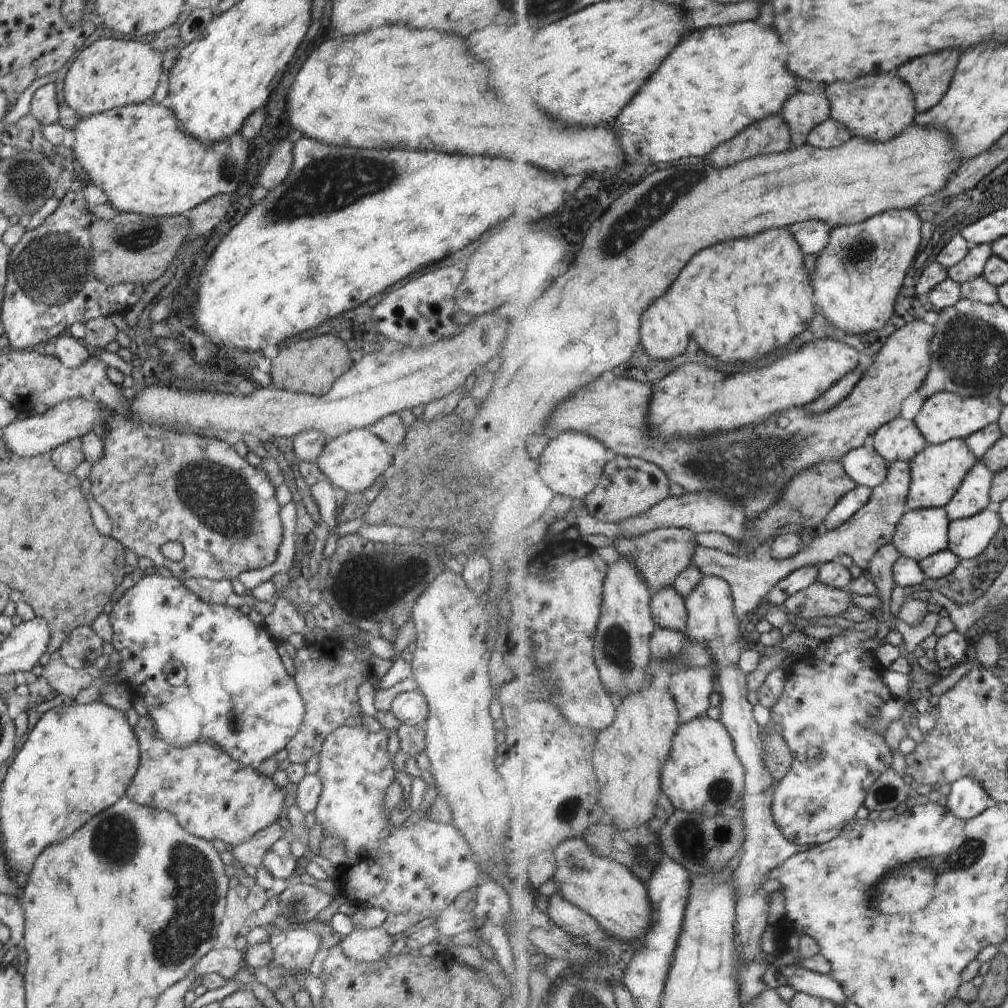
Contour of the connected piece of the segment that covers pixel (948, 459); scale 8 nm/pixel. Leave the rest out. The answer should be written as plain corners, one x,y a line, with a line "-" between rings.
954,439
941,445
928,445
912,462
913,488
909,496
910,510
947,508
965,484
969,472
980,462
967,439

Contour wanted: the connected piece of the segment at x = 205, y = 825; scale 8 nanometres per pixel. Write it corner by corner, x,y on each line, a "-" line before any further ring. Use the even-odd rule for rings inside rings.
148,715
139,718
133,731
139,744
140,758
138,770
128,785
125,796
136,804
166,810
176,817
179,825
188,834
208,842
222,840
228,847
243,843
277,820
282,811
286,790
276,786
271,777
262,776
256,768
239,763
216,745
197,742
190,746
177,747
162,740

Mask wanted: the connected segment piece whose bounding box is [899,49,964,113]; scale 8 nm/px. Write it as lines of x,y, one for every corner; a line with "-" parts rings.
958,49
944,51
936,56
918,58
918,62
910,62
910,66
902,66
899,75
917,94
919,113
928,112
945,100
963,53

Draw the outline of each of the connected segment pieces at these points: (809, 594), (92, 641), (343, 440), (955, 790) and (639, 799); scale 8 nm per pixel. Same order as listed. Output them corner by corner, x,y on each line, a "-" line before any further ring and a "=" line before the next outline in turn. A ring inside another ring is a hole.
824,583
813,584
809,589
791,596
784,609
792,618
820,618
820,616
844,616
854,608
852,592
837,589
=
88,625
76,627
61,642
60,654
73,669
87,669
102,655
103,640
=
364,427
329,440
317,462
325,480
334,487
342,488
348,496
360,496
366,488
372,486
378,476
389,471
393,464
393,455
388,444
=
964,777
955,782
948,797
948,807
958,818
966,820
980,816
997,803
986,787
972,777
=
652,685
649,689
619,700
617,721
608,730
601,731
595,750
595,767
603,792
601,804
607,819
618,829
629,831
654,823
658,799
664,789
662,777
666,762
673,754
675,738
681,723
680,709
670,687
660,689

